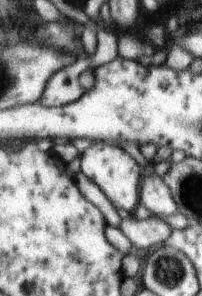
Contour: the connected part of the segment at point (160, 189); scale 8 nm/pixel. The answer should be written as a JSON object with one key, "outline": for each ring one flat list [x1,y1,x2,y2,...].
{"outline":[[152,162,142,169,141,205,154,216,180,212,171,188,162,177,155,175]]}

